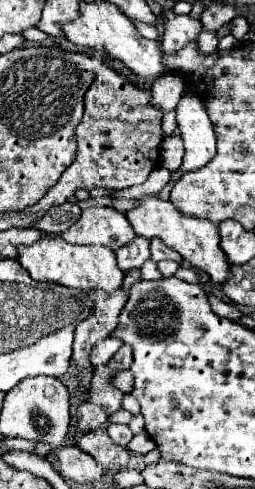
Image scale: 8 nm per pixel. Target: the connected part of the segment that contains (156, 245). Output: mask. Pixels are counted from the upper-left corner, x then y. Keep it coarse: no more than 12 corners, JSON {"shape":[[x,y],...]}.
{"shape":[[158,237],[150,241],[152,261],[174,259],[182,263],[182,257],[174,249],[168,249]]}

